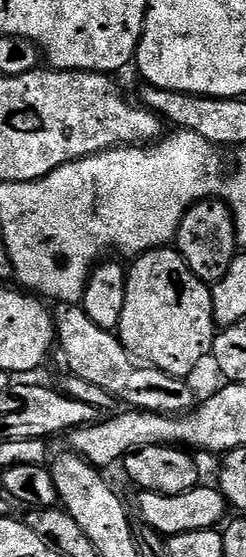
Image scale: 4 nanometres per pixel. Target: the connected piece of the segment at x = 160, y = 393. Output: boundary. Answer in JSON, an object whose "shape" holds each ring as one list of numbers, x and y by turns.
{"shape":[[60,303,54,309,53,315,55,318,57,344,60,349,63,347,63,356,67,359,68,369,66,371,70,375,81,378,85,382,93,382,93,386,101,386,101,390,105,390,116,401,124,400,127,403,124,405,131,410,160,412,166,416,177,416,190,412,195,407,197,397,195,397,194,390,187,385,188,381,186,379,170,376,161,370,136,362,131,353,127,351,127,347,119,341,118,335,115,332,110,332,101,326,97,326,97,322,93,322,93,318,89,318,89,314,85,314,85,310,78,303]]}

